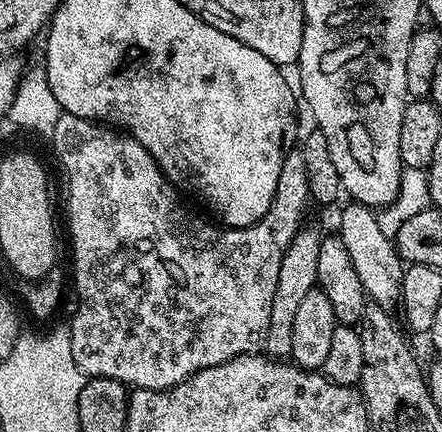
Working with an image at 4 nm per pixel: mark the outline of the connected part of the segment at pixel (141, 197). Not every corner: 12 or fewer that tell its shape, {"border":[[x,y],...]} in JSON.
{"border":[[63,113],[84,376],[164,391],[269,329],[302,150],[265,217],[198,219]]}

